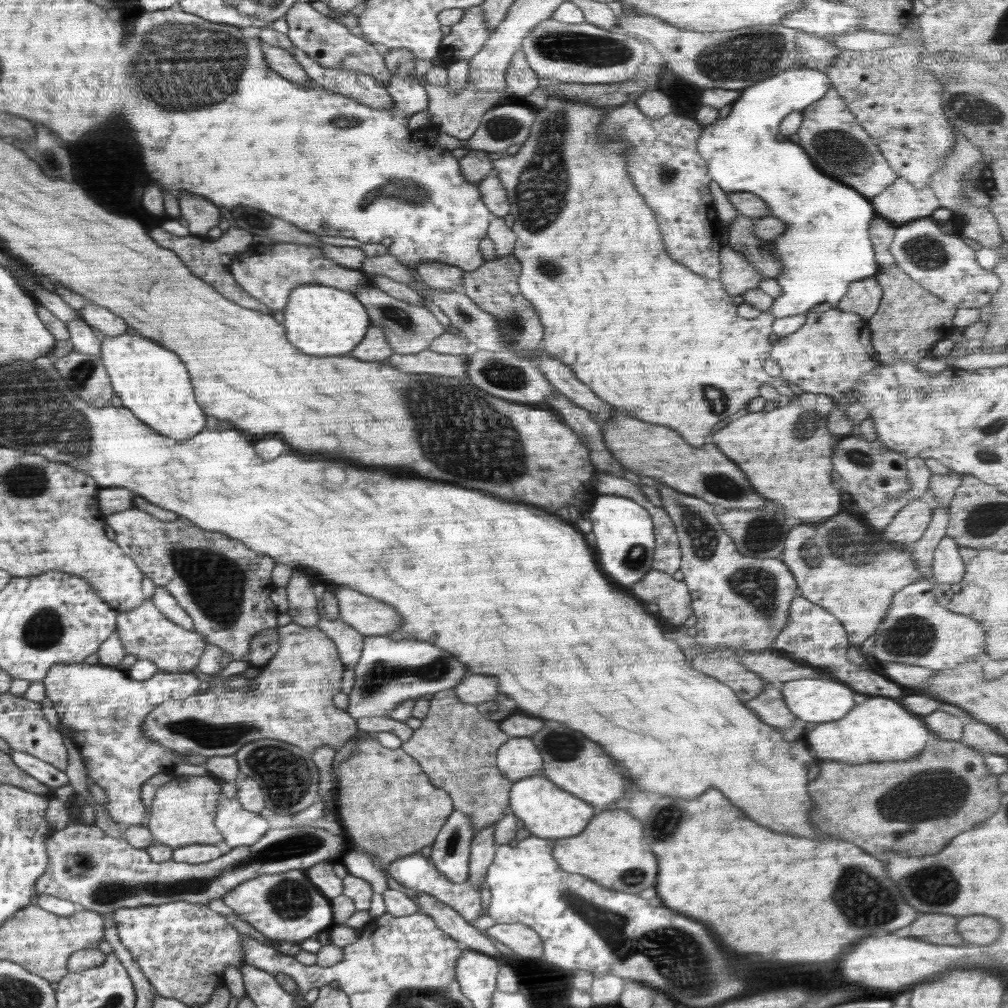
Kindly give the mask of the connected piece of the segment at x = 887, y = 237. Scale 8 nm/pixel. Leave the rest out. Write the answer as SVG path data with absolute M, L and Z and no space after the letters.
M878 215L872 219L869 226L869 236L874 249L874 262L876 262L876 273L880 270L888 270L888 268L895 265L894 258L889 252L889 246L898 226L892 226L890 220Z

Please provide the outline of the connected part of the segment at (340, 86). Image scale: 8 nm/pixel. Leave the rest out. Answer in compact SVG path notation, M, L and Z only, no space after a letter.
M294 47L293 56L314 82L316 89L328 89L335 93L342 93L348 98L379 109L391 109L393 100L384 85L374 80L370 75L358 71L323 67L315 61L305 50Z

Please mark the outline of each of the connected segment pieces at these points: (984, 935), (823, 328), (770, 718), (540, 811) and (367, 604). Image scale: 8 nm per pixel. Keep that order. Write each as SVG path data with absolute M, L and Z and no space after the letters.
M972 915L959 918L957 931L966 944L988 945L1000 936L1000 922L986 915Z
M835 307L821 313L808 311L805 315L806 323L797 332L774 341L769 357L780 365L781 377L799 386L804 393L825 394L832 397L835 403L845 402L859 380L881 365L879 355L871 343L871 331L859 314L841 311Z
M764 684L764 691L745 704L748 709L753 710L758 715L762 722L776 726L784 734L797 718L790 709L786 708L786 704L782 700L782 693L772 684Z
M542 774L513 783L509 794L509 813L516 815L530 834L555 840L580 834L594 816L593 807L588 802L556 786Z
M336 585L335 597L339 604L339 617L364 637L384 636L402 626L398 612L379 600L356 592L344 585Z

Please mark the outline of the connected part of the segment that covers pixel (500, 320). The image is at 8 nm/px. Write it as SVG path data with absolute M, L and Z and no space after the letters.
M514 254L486 261L473 271L463 271L463 286L460 288L484 311L494 315L498 330L503 333L507 343L511 344L512 352L529 359L530 353L542 351L544 327L540 325L538 313L522 296L518 286L521 265Z

